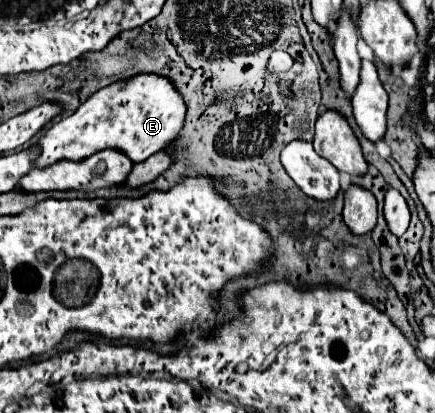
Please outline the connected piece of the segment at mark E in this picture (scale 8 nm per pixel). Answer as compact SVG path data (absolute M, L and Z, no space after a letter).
M139 74L125 82L111 84L95 92L85 104L79 106L71 116L61 118L53 128L49 128L33 146L41 148L35 168L47 168L59 160L85 160L103 148L115 148L127 154L133 162L143 162L151 154L159 152L183 128L185 102L175 86L157 74Z

